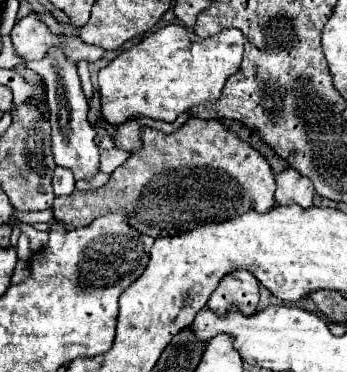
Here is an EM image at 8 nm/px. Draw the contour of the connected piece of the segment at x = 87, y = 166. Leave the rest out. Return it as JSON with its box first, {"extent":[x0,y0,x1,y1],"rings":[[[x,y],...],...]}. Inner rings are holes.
{"extent":[30,48,98,180],"rings":[[[50,48],[40,62],[30,62],[30,70],[42,76],[48,90],[48,110],[52,124],[52,150],[58,166],[64,166],[74,172],[76,180],[90,178],[98,172],[98,146],[94,144],[96,132],[88,122],[88,102],[84,98],[76,64],[66,60],[66,54],[60,48]]]}

